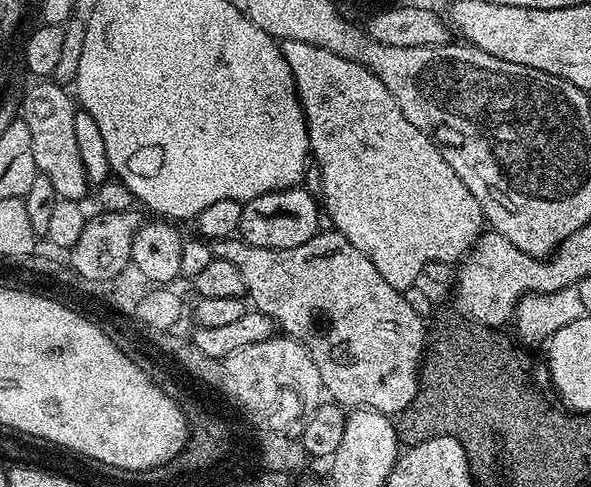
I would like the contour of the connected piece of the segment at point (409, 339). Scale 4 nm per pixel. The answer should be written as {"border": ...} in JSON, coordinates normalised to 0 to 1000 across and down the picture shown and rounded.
{"border":[[[563,468],[553,470],[553,474],[553,480],[550,476],[531,480],[528,493],[514,493],[514,501],[501,501],[501,509],[433,509],[433,501],[420,501],[406,485],[365,489],[355,497],[355,515],[362,520],[362,528],[386,534],[386,542],[394,542],[404,554],[416,593],[415,610],[421,614],[426,628],[426,618],[430,618],[428,634],[438,645],[453,649],[459,663],[479,688],[497,694],[521,719],[526,727],[531,749],[530,766],[535,770],[536,782],[545,782],[547,797],[565,815],[560,819],[570,832],[580,838],[635,842],[658,854],[679,852],[680,844],[694,836],[707,803],[707,770],[717,733],[717,713],[724,700],[724,678],[717,667],[717,655],[704,641],[697,641],[685,602],[663,591],[663,583],[657,583],[657,575],[650,575],[650,567],[643,567],[643,559],[636,559],[636,542],[629,542],[629,534],[623,534],[623,526],[616,526],[616,517],[609,517],[609,509],[602,509],[602,501],[591,497],[580,480]]]}

